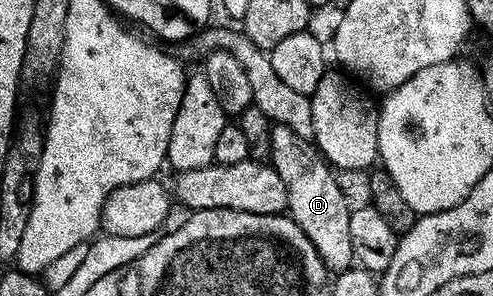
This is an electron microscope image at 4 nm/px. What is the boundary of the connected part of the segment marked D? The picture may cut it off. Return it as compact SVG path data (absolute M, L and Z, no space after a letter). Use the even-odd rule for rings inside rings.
M277 123L273 124L270 130L270 164L274 171L278 171L282 183L286 183L287 216L296 221L298 227L302 227L306 239L310 239L310 243L314 243L318 255L324 260L324 265L329 271L348 269L354 261L350 237L350 204L348 205L347 199L344 198L343 187L336 182L333 166L321 156L321 152L307 136L298 134L290 127Z

